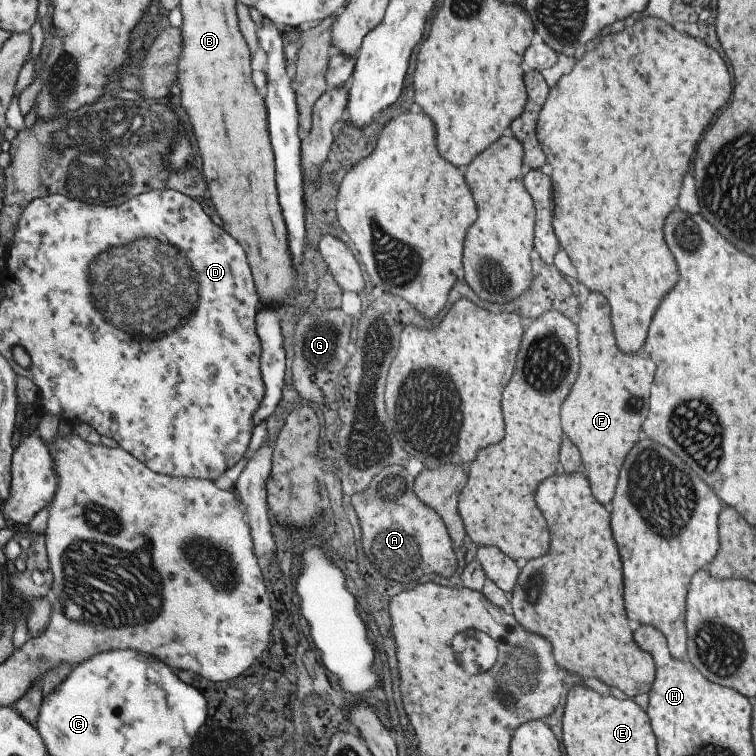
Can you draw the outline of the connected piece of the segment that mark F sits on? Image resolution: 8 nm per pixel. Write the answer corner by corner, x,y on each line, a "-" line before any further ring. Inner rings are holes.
589,292
583,304
578,304
576,317
579,346
579,372
559,410
561,430
571,440
579,454
589,482
591,494
599,504
607,504
613,496
617,470
627,456
627,450
637,440
639,426
647,416
647,392
653,378
653,362
642,354
623,354
615,348
610,310
607,300

